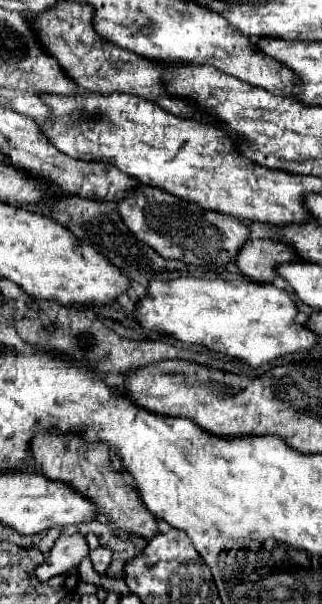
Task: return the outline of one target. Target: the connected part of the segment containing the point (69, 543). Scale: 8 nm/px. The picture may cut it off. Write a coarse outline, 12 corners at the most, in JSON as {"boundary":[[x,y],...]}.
{"boundary":[[61,535],[47,563],[35,569],[47,581],[89,555],[83,535]]}

